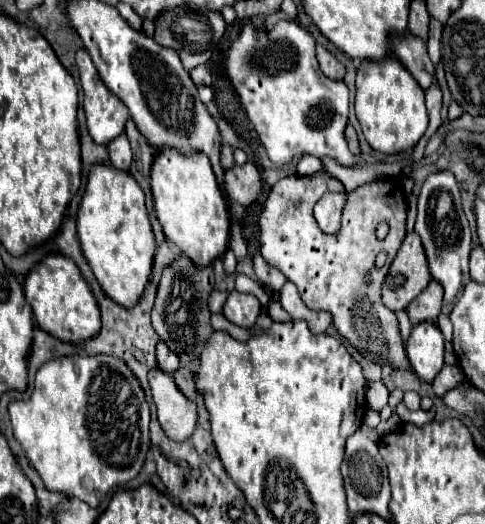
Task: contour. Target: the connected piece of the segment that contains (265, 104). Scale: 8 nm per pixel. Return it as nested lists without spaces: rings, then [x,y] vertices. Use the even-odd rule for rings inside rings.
[[[281,20],[271,32],[257,30],[251,22],[245,24],[239,38],[231,44],[225,60],[225,74],[233,88],[237,90],[241,104],[255,126],[261,146],[267,150],[269,160],[275,166],[283,166],[291,162],[293,156],[313,154],[313,156],[327,156],[341,166],[361,164],[361,162],[377,162],[373,156],[353,156],[345,142],[345,126],[349,114],[349,89],[343,81],[326,78],[319,70],[315,60],[315,40],[309,32],[305,32],[295,22]]]

